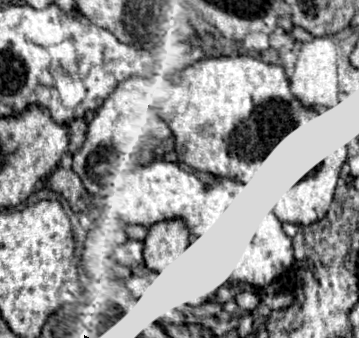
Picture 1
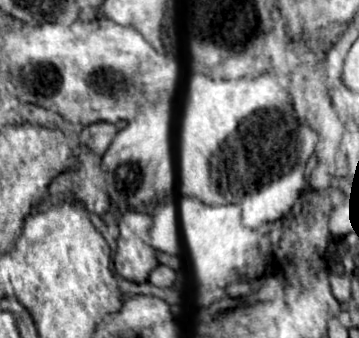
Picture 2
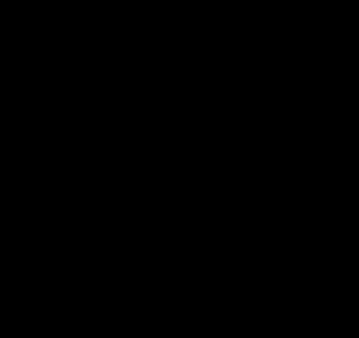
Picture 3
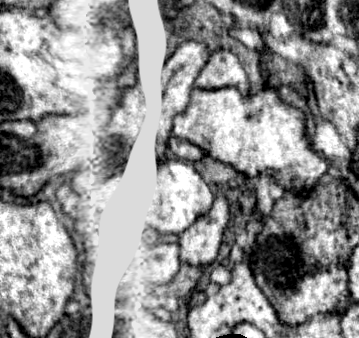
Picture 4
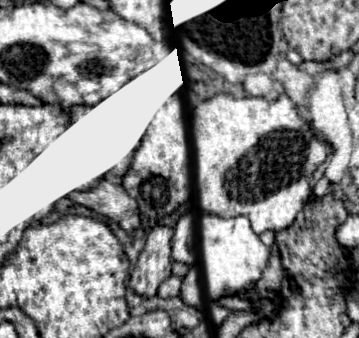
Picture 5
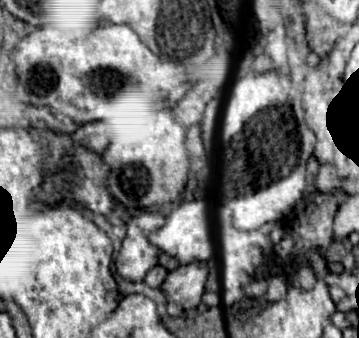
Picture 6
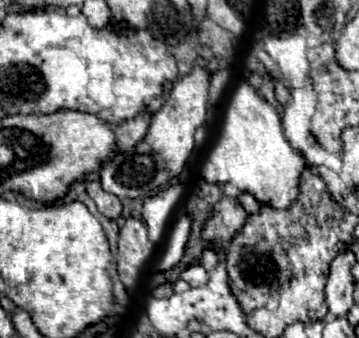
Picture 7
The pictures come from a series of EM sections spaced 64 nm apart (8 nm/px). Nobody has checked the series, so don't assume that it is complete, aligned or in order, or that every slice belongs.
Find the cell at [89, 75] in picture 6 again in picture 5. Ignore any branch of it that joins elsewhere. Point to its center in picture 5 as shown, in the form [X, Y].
[80, 59]

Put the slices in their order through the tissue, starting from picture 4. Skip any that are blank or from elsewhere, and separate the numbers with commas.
4, 7, 1, 5, 2, 6

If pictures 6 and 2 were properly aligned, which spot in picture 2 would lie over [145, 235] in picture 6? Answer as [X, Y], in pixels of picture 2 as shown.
[138, 236]

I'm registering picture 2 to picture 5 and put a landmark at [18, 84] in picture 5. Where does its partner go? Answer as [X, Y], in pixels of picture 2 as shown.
[36, 103]

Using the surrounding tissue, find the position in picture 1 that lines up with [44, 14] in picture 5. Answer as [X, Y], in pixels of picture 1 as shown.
[20, 20]

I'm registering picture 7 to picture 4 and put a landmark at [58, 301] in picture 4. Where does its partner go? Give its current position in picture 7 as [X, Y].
[90, 301]

